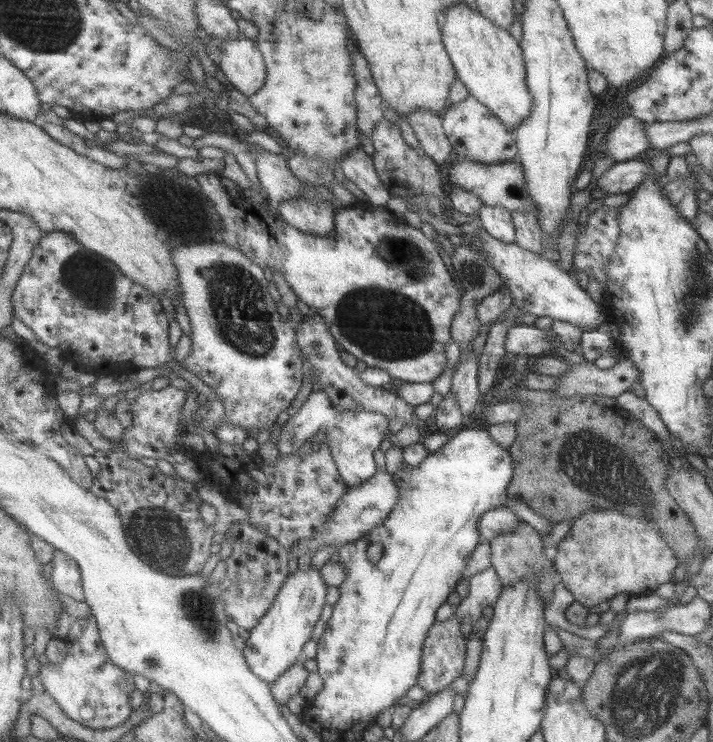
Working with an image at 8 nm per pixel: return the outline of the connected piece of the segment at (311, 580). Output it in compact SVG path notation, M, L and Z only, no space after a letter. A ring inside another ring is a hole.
M312 565L306 571L298 569L294 572L278 595L273 608L251 631L243 644L245 655L254 672L272 685L303 660L304 648L314 638L316 624L322 620L322 612L327 603L326 582L320 569Z

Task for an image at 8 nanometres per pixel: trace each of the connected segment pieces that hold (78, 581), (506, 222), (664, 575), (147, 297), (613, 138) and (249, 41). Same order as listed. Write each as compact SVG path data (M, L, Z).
M56 550L52 561L54 562L52 578L56 588L76 600L85 601L87 596L84 590L84 572L79 562L62 550Z
M486 206L477 212L483 229L502 242L512 243L515 240L515 226L512 213L501 206Z
M593 509L575 519L568 534L551 553L553 565L562 577L562 584L573 595L576 601L584 606L594 607L611 599L617 594L646 595L655 593L662 584L674 583L674 569L677 558L674 551L661 537L655 524L645 516L628 516L619 510Z
M50 231L45 233L45 237L36 248L34 256L22 275L21 281L17 286L14 294L15 312L18 318L23 321L25 326L30 327L42 343L48 344L52 348L60 348L68 359L75 364L82 362L82 368L92 368L92 370L106 370L112 366L112 370L120 368L132 368L137 366L139 369L157 368L166 365L172 360L176 360L174 349L172 349L172 334L170 332L170 318L166 316L164 304L160 302L160 297L152 295L147 288L138 284L129 275L118 266L118 263L112 262L106 255L100 254L95 250L90 250L83 242L80 242L74 235L67 231Z
M632 115L619 119L607 136L606 156L618 162L636 159L641 152L651 148L651 142L645 136L647 123Z
M242 35L226 40L220 67L235 88L254 98L269 80L269 66L256 39Z

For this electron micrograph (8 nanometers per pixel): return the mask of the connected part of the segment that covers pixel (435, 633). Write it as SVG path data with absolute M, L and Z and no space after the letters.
M453 615L446 621L434 623L428 631L424 643L422 666L419 677L417 678L417 685L427 690L430 694L446 688L456 680L457 676L463 674L468 638L460 631L461 624L462 621L460 622Z

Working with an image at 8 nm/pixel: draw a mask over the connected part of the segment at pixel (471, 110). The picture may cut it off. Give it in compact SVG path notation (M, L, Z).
M469 95L456 105L448 105L442 118L446 136L455 150L456 157L467 158L482 164L517 159L517 142L513 139L514 134L511 134L507 126L504 126L502 121L478 102L474 96Z

